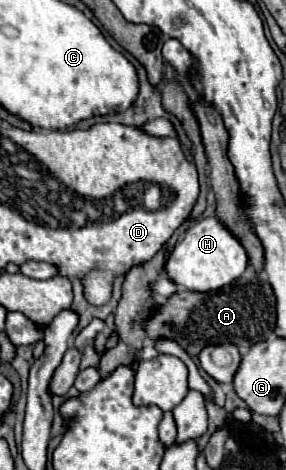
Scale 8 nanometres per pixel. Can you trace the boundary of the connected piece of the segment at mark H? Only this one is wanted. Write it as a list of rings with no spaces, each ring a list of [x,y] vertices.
[[[208,216],[196,220],[186,230],[184,238],[176,244],[166,262],[166,276],[174,280],[178,286],[184,286],[188,290],[210,292],[242,276],[246,268],[248,268],[248,254],[242,242],[216,216]]]

